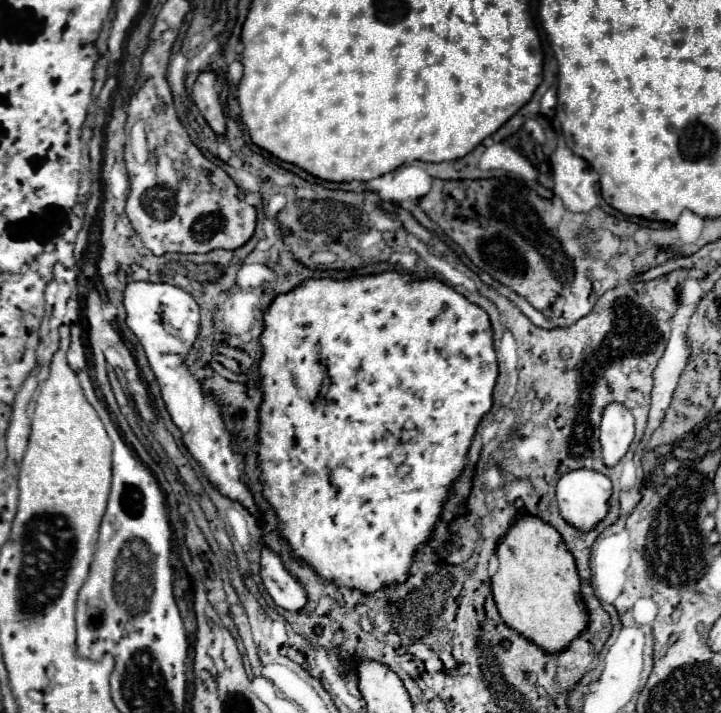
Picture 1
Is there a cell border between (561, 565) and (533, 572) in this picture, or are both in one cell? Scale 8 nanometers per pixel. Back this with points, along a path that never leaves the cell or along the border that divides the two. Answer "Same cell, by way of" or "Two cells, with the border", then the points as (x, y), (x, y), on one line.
Same cell, by way of (547, 570)

